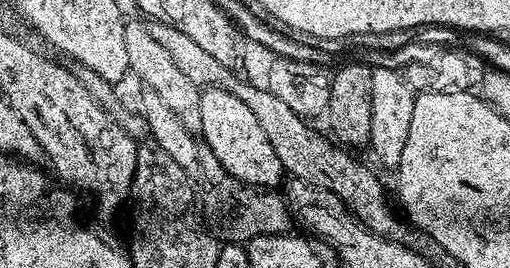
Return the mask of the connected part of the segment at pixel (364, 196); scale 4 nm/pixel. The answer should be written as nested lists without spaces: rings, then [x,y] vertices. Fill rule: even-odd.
[[[150,21],[148,27],[151,36],[155,36],[156,42],[171,55],[171,60],[175,60],[177,67],[198,88],[224,88],[239,100],[243,100],[243,104],[247,104],[247,108],[251,108],[251,112],[255,112],[263,132],[267,132],[267,140],[271,140],[275,154],[279,156],[281,169],[286,175],[293,174],[289,176],[298,182],[304,182],[306,186],[335,192],[335,196],[339,196],[339,200],[343,200],[343,204],[356,214],[372,234],[377,234],[381,238],[389,238],[393,242],[413,244],[418,231],[397,219],[396,212],[385,203],[385,190],[376,176],[367,167],[360,166],[349,155],[352,153],[348,149],[337,144],[329,146],[330,139],[316,134],[309,127],[312,125],[293,112],[283,100],[279,100],[279,96],[275,96],[264,85],[252,86],[249,82],[240,82],[233,75],[234,71],[230,67],[219,64],[219,60],[215,60],[207,52],[203,52],[203,48],[199,48],[199,44],[195,44],[195,40],[191,40],[191,36],[179,32],[179,28],[169,26],[166,22],[155,21]]]

